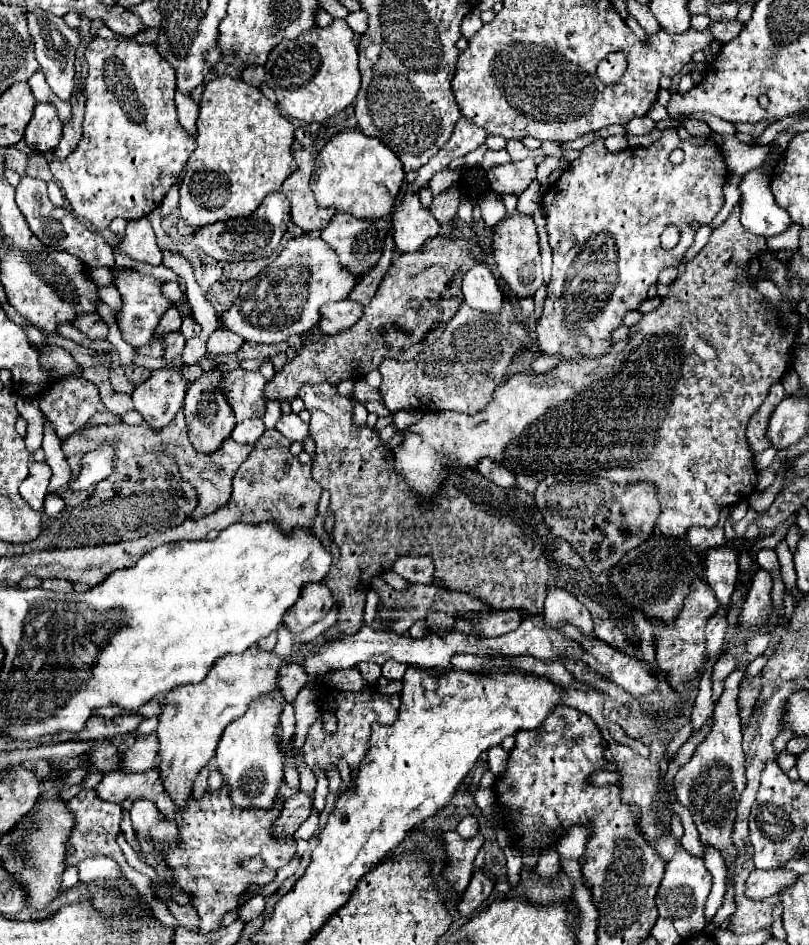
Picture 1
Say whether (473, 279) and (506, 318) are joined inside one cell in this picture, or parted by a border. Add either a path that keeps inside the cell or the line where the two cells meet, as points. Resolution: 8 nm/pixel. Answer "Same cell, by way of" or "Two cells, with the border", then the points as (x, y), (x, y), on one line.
Two cells, with the border (465, 301), (477, 311), (498, 313), (502, 310), (503, 294), (499, 289), (496, 277), (489, 270), (487, 263)

